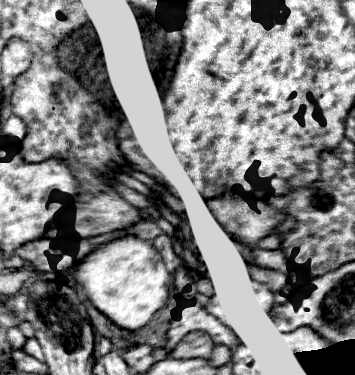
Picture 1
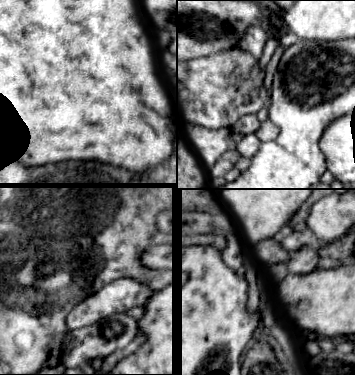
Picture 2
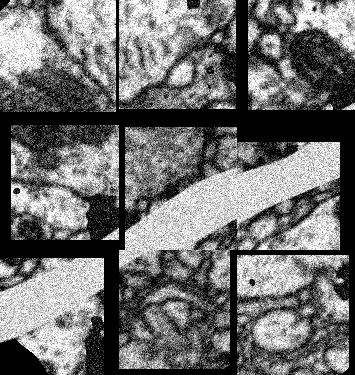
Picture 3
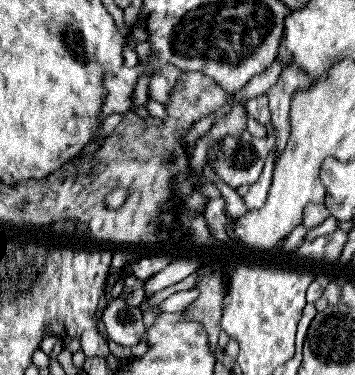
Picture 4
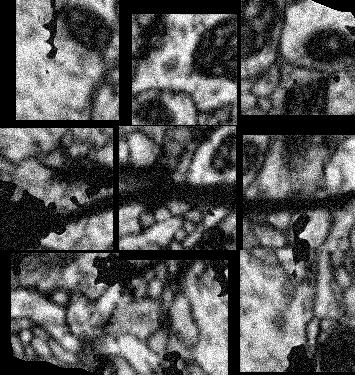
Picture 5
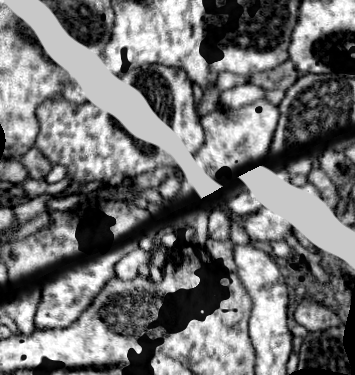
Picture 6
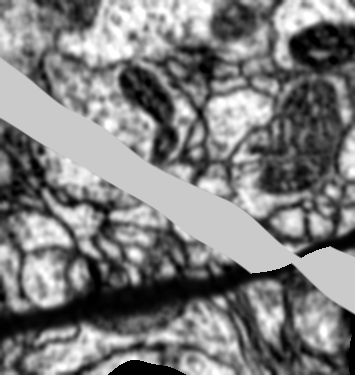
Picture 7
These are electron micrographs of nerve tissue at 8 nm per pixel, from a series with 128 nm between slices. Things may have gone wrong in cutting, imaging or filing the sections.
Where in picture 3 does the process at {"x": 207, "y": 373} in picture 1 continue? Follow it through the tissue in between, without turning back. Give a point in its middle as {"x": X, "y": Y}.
{"x": 281, "y": 332}

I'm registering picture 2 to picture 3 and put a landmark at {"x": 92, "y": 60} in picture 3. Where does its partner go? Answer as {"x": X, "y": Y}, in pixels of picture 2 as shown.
{"x": 73, "y": 146}

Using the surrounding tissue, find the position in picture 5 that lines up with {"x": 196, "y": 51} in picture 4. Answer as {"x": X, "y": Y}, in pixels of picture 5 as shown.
{"x": 214, "y": 70}

